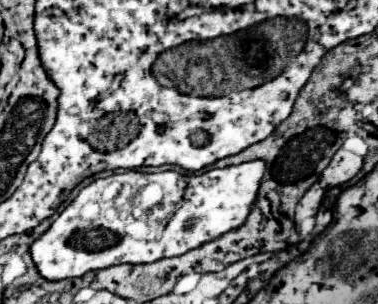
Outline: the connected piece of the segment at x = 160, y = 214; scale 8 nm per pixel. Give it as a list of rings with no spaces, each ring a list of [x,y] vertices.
[[[245,162],[239,166],[229,166],[221,170],[209,170],[203,174],[141,174],[135,170],[99,178],[85,186],[79,196],[59,214],[51,228],[33,242],[31,256],[39,268],[39,274],[47,280],[77,278],[89,270],[109,268],[115,264],[147,264],[161,258],[171,258],[185,254],[203,242],[211,242],[225,234],[227,230],[239,228],[257,198],[259,182],[265,172],[265,162]]]

